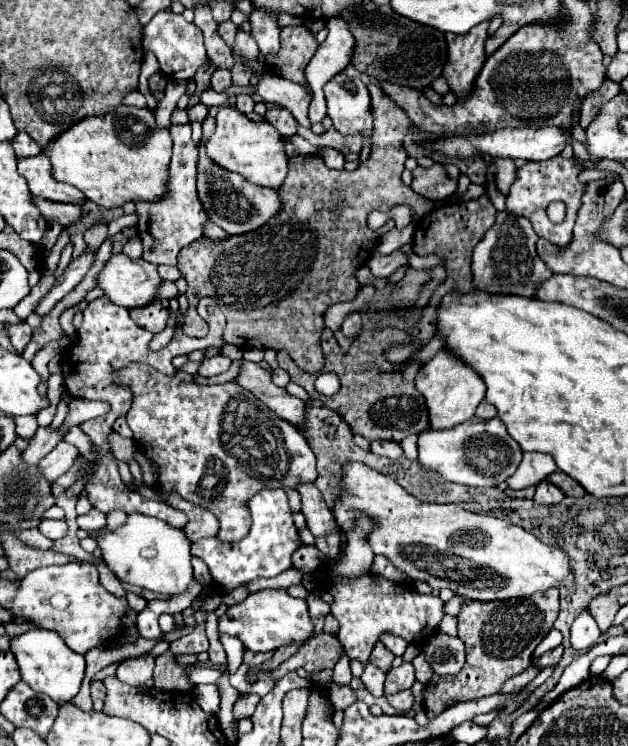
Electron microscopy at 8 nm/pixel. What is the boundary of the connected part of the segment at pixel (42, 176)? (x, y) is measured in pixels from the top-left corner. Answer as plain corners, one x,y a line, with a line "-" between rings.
43,153
19,159
17,169
27,179
27,185
35,197
59,203
81,203
81,205
85,203
85,197
79,189
67,183
57,183
51,177
51,163

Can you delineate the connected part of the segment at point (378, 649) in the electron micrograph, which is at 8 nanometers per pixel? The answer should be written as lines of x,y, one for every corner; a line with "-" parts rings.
375,645
373,651
371,651
371,663
377,669
381,669
383,673
387,673
391,669
393,659
395,659
395,655
389,649
385,649
385,645

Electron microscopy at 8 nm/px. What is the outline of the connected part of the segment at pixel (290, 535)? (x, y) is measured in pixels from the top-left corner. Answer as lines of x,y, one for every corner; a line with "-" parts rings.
263,489
247,505
253,523
251,533
245,539
237,543
221,543
217,539
199,539
191,543
191,553
207,563
215,583
225,589
245,585
257,577
275,577
293,565
291,557
303,545
293,523
293,511
289,507
287,493
283,489

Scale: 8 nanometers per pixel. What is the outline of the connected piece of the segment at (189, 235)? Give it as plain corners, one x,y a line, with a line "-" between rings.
191,123
171,125
173,139
173,157
169,163
169,175
165,181
163,199
155,201
137,201
137,235
143,239
143,259
153,265
175,265
181,247
193,243
203,235
201,227
209,219
197,199
195,189
195,167
197,167
197,145
191,139

